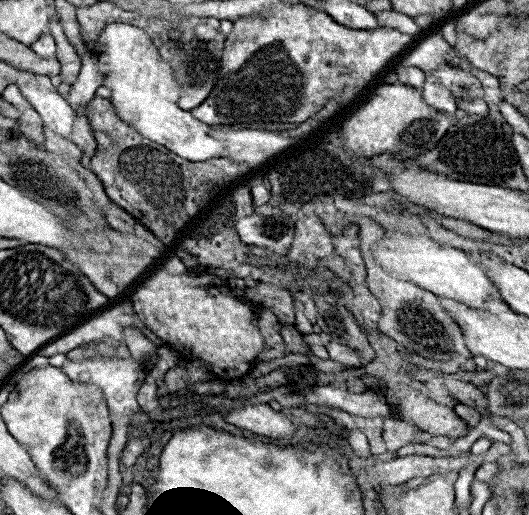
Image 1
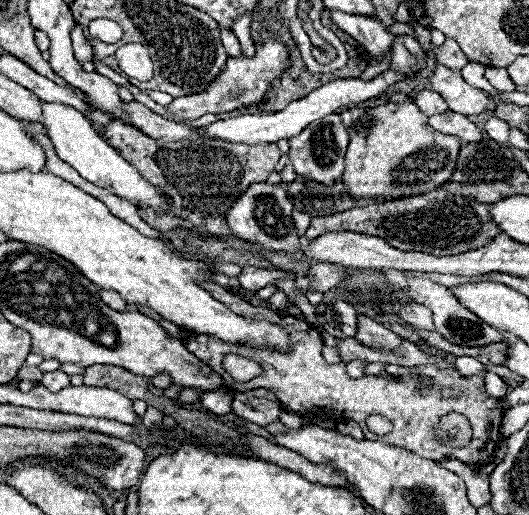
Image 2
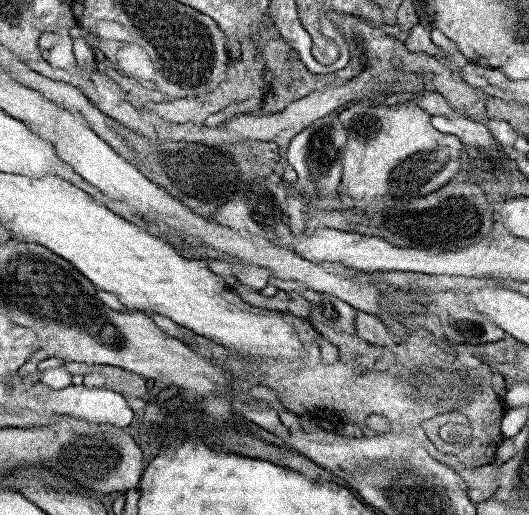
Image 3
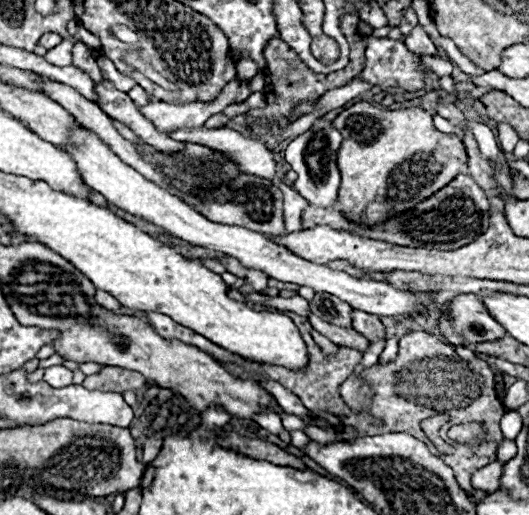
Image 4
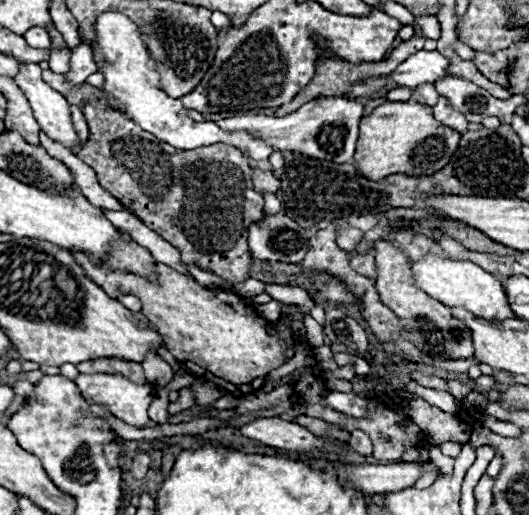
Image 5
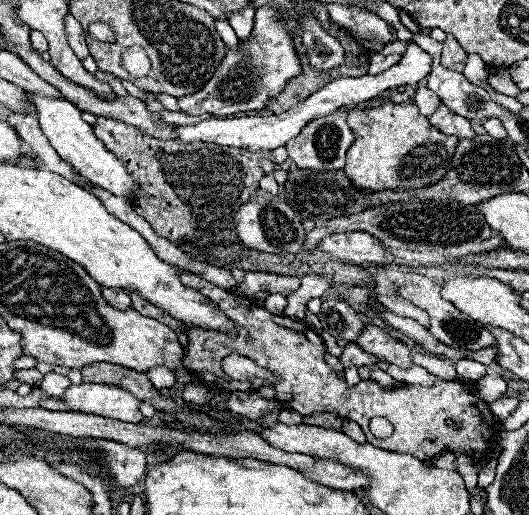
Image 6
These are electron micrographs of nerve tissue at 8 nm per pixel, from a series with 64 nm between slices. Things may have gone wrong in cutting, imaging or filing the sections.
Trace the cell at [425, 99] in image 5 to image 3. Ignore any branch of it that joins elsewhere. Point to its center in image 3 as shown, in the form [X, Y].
[435, 104]

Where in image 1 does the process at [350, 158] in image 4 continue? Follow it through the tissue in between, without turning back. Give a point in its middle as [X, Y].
[392, 118]

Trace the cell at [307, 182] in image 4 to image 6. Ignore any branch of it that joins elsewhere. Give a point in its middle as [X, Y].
[322, 147]

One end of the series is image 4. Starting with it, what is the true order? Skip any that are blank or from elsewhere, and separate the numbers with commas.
4, 3, 2, 6, 5, 1

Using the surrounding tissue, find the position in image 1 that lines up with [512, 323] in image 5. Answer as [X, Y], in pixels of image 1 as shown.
[507, 317]

